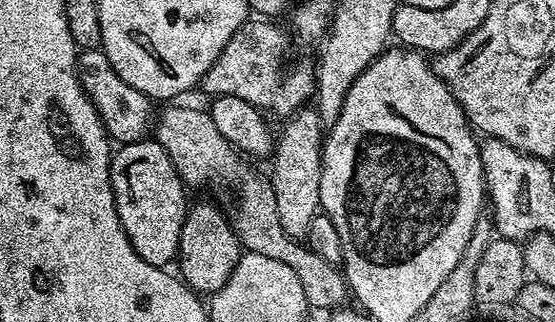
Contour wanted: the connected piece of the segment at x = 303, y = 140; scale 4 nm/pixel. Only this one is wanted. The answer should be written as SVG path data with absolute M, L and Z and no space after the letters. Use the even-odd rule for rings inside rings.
M301 108L283 123L284 131L274 142L270 181L277 201L277 222L290 238L303 239L312 227L320 205L320 156L322 153L322 119L316 108Z

